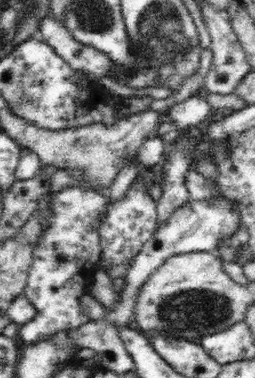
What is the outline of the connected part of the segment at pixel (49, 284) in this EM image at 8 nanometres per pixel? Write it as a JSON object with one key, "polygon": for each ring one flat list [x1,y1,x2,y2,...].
{"polygon":[[76,187,65,188,56,194,48,192,52,197,52,210,50,227,33,246,32,263,28,272,27,282,23,293,35,307,35,316,18,326,17,336,22,345,35,344,35,341,47,340,57,330,73,330,91,320,82,309,80,298,89,290,94,280,94,272,98,268,98,254,100,250,99,232,100,224,107,220,106,199,101,193,85,191]]}

